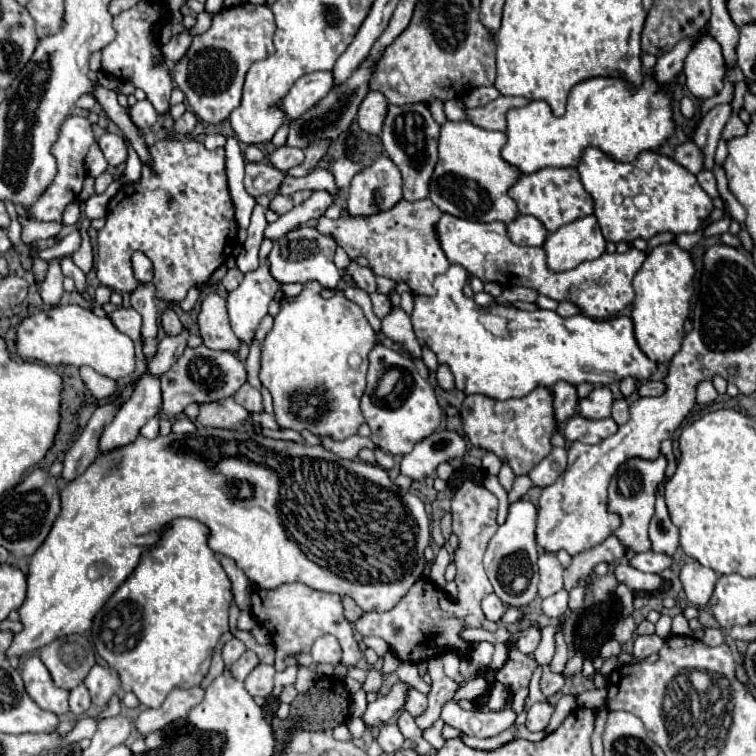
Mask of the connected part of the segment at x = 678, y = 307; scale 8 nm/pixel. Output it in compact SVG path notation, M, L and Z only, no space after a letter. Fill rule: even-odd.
M674 242L656 246L648 256L642 268L636 272L632 286L636 290L636 298L632 304L632 322L634 334L640 350L654 360L656 364L664 364L672 360L672 356L680 350L684 338L684 320L690 310L690 284L694 276L694 264L688 252L680 250Z

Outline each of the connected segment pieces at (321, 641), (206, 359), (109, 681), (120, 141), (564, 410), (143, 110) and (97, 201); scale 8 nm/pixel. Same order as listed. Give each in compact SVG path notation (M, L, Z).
M322 636L312 644L312 658L316 664L338 664L342 650L334 636Z
M204 344L196 348L186 348L178 362L160 378L162 382L162 408L166 416L180 414L192 402L214 402L228 396L234 396L236 390L246 382L246 368L244 364L232 354L222 350L210 350Z
M100 664L92 666L84 684L90 690L92 704L96 704L96 706L104 706L110 700L110 696L120 688L120 680L116 676L112 676L110 670Z
M104 132L102 138L98 140L98 146L102 148L104 158L108 160L110 166L120 166L120 164L128 158L128 154L126 154L126 146L124 146L124 138L118 136L118 134Z
M564 380L556 382L552 386L554 392L554 408L556 408L556 420L558 424L566 422L568 418L572 418L576 414L576 406L578 406L578 392L574 384L568 384Z
M148 100L136 102L136 104L130 108L128 114L132 116L132 122L136 124L136 128L140 128L140 130L150 128L150 126L156 122L156 118L158 118L154 106L152 106Z
M114 180L114 182L106 188L106 192L102 192L102 194L94 194L94 196L89 198L84 206L84 214L86 214L86 218L88 218L88 216L104 218L104 214L106 214L106 204L108 204L110 198L118 192L120 186L122 186L122 182L120 182L120 180Z

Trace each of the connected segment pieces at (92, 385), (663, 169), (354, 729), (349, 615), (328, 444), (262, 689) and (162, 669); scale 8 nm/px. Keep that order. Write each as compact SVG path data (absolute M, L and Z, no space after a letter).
M82 366L80 376L96 400L110 400L118 392L118 386L114 380L94 372L90 366Z
M586 148L578 164L578 174L586 192L594 200L594 216L608 242L634 242L636 238L650 240L660 232L692 234L700 230L714 210L712 198L702 190L694 174L672 158L652 150L638 154L630 164L622 164L598 148Z
M350 718L346 726L348 726L348 730L350 730L350 736L352 736L352 740L358 740L358 738L362 738L362 734L364 734L364 730L366 730L366 726L364 726L364 722L362 722L360 718Z
M344 596L344 598L342 598L342 606L344 606L344 618L346 618L348 622L354 622L354 620L360 618L362 610L356 606L356 602L354 602L352 598Z
M320 436L322 446L334 454L338 454L340 458L348 458L354 460L358 456L360 448L374 448L370 438L362 438L362 436L348 436L346 440L332 440L332 436Z
M258 664L244 680L244 686L246 690L252 694L252 696L270 696L272 692L272 680L274 680L274 666L268 666L268 664Z
M176 518L162 532L160 544L148 554L142 554L142 562L132 576L94 616L92 640L98 654L118 672L124 692L134 692L146 708L160 708L174 688L194 688L206 676L220 636L230 630L230 604L230 578L212 548L208 548L208 526L190 518Z

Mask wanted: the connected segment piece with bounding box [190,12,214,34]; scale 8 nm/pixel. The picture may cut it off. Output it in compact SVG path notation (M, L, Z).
M210 12L198 14L198 22L196 22L196 26L190 30L190 34L202 34L202 32L206 32L206 30L210 28L210 24L212 24L212 16L214 16L214 14L210 14Z

